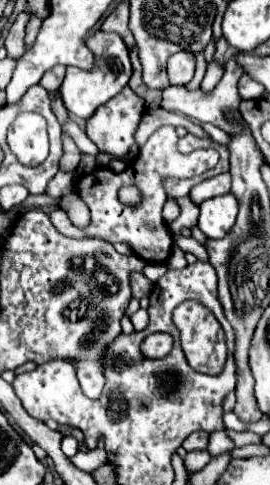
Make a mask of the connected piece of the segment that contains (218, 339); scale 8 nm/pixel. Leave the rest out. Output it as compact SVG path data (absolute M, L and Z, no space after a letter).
M186 300L174 310L172 320L176 328L180 330L180 346L184 350L184 356L188 364L202 374L216 376L222 372L226 358L228 358L228 348L226 348L226 336L220 326L220 322L214 318L214 314L200 302L196 300Z

